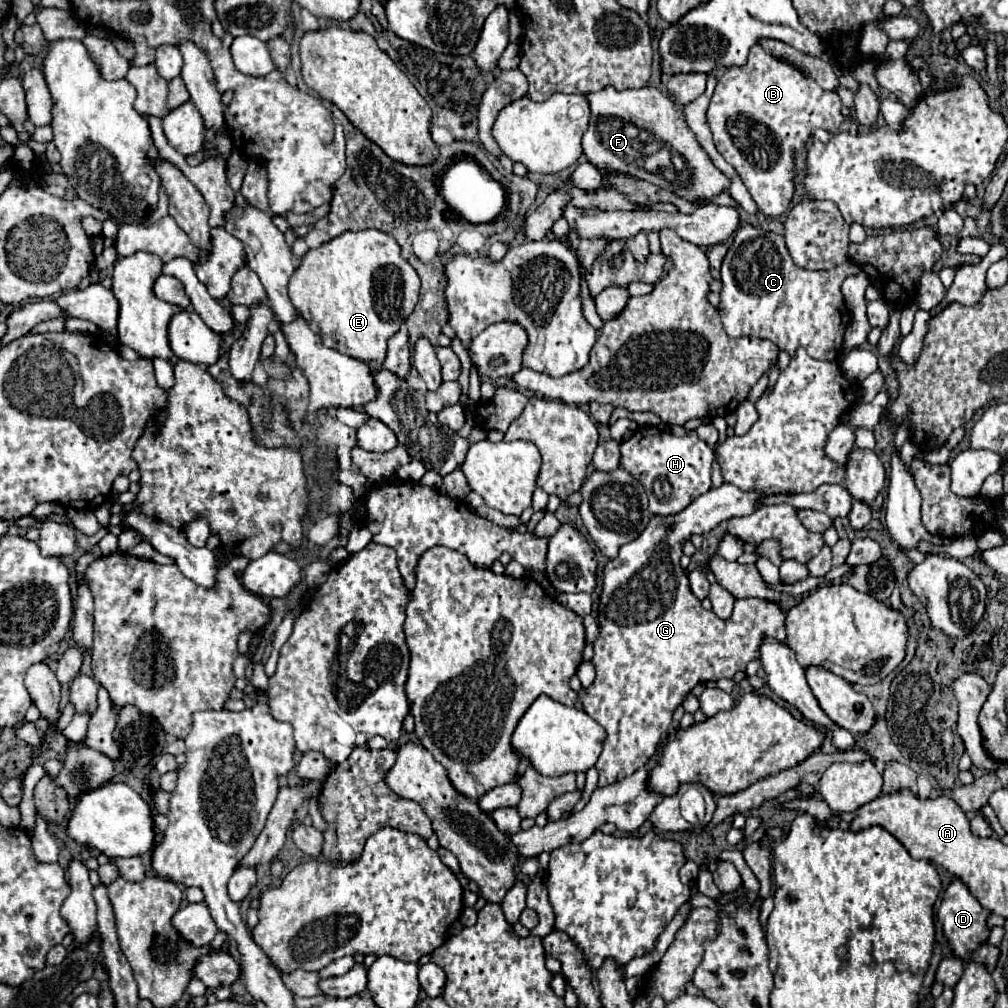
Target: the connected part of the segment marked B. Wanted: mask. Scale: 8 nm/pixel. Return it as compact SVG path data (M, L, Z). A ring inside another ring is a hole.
M754 44L744 66L728 68L706 112L714 134L716 150L740 174L744 186L758 204L758 212L768 218L782 216L794 194L794 150L800 150L816 128L836 134L844 122L836 92L820 88L792 64L786 64Z

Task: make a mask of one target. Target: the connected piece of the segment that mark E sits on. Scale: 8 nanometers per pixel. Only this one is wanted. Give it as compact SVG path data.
M380 230L344 232L320 248L308 250L288 284L294 308L308 322L308 326L320 334L324 346L334 348L350 358L376 364L384 362L388 338L398 332L402 322L414 310L414 304L418 302L418 288L420 278L416 270L400 256L398 242Z

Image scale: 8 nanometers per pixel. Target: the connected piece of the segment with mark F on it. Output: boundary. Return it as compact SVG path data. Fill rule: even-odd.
M604 88L602 92L592 92L586 98L590 102L592 116L582 138L582 148L584 156L594 166L608 166L628 172L686 200L710 198L728 190L730 180L712 164L708 154L696 142L694 132L686 126L682 110L676 108L664 92L656 88L622 92ZM646 132L654 136L652 142L646 142ZM664 150L668 150L668 160L664 158ZM654 158L658 164L654 164Z

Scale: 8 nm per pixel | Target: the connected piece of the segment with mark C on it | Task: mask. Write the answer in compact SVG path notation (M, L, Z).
M742 226L738 228L734 242L722 262L722 292L720 292L720 316L722 324L728 336L740 338L740 336L758 336L772 340L778 348L784 348L794 356L794 350L798 346L806 348L806 352L812 358L818 360L836 360L838 348L842 350L844 330L850 322L850 310L844 304L844 296L840 292L840 286L846 276L856 272L856 264L846 260L846 264L840 264L832 270L818 270L810 272L804 268L798 268L784 244L784 238L770 232L766 236L766 230L760 226Z

